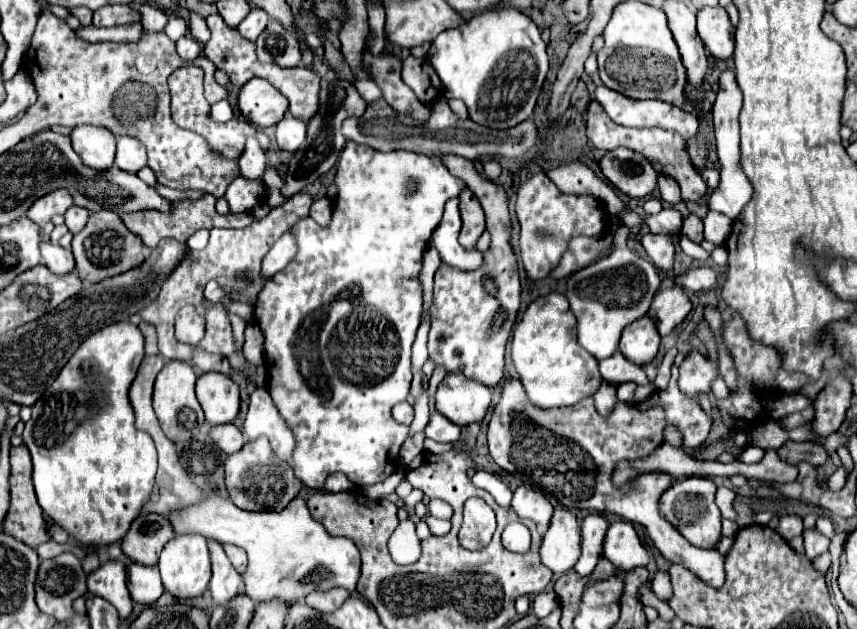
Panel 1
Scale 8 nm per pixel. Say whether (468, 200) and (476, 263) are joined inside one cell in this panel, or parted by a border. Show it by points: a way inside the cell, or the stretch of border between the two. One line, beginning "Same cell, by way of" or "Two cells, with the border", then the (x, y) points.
Two cells, with the border (459, 197), (461, 227), (458, 241), (459, 244), (461, 244), (461, 246), (465, 248), (465, 250), (476, 252)

